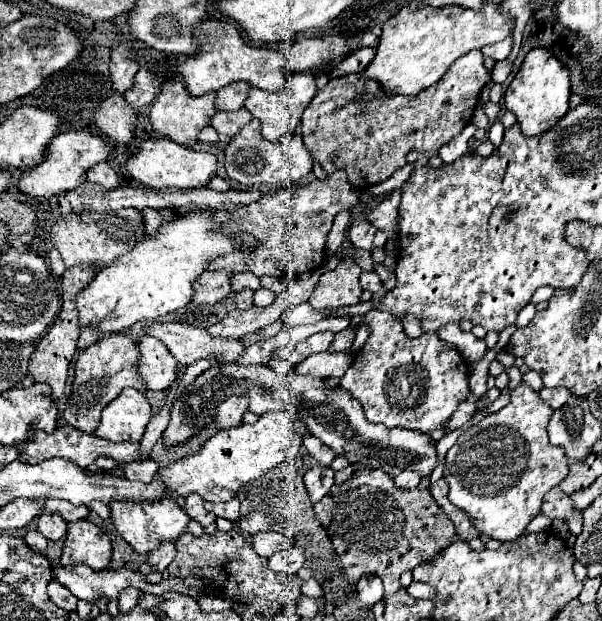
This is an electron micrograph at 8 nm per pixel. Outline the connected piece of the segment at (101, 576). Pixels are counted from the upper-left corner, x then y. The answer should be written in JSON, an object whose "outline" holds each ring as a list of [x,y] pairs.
{"outline":[[[58,566],[58,568],[52,568],[52,574],[74,596],[78,596],[80,600],[86,600],[90,604],[96,604],[102,598],[112,602],[126,588],[150,590],[152,594],[162,594],[168,590],[166,586],[162,586],[162,582],[148,584],[144,580],[144,574],[138,574],[132,570],[100,570],[100,572],[94,572],[88,566],[72,566],[72,568]]]}

